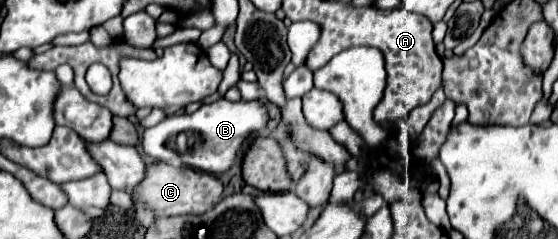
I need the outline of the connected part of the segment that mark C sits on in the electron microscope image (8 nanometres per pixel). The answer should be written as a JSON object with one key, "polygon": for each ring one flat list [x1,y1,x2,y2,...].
{"polygon":[[156,162,148,166,146,180,138,186,140,200,150,206,158,216,178,216,178,214,204,214,214,204,222,200,224,186,222,182,208,172,194,170,190,166,170,166,164,162]]}

